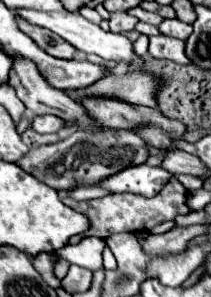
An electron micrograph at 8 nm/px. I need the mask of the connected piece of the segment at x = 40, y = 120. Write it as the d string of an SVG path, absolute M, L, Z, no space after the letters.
M40 115L40 117L34 117L32 121L32 129L36 133L58 133L62 127L64 127L64 121L54 115Z

